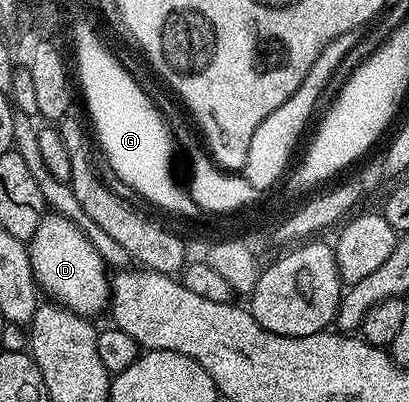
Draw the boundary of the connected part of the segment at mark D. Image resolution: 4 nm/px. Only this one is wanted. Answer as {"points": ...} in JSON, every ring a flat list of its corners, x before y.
{"points":[[47,213,42,216,36,233,28,240,34,281,51,300,61,303,77,315,94,317,97,311,105,312,110,302,111,276,108,266,97,253,85,233,64,216]]}

